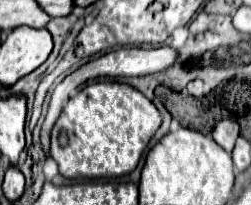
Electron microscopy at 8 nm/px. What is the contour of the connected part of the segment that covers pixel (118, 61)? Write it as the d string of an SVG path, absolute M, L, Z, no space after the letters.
M132 47L132 49L116 49L116 51L110 51L86 65L82 65L80 69L72 71L68 77L64 77L62 83L56 85L54 93L52 93L52 99L50 99L50 107L48 107L48 115L46 115L46 121L44 121L44 139L42 139L42 145L44 149L48 149L48 139L50 139L50 127L54 125L54 121L58 119L64 103L70 99L70 95L88 79L96 79L96 77L138 77L138 75L150 75L150 73L156 73L156 71L164 71L166 67L170 67L172 63L176 61L176 51L172 47L158 47L158 49L138 49L138 47Z

